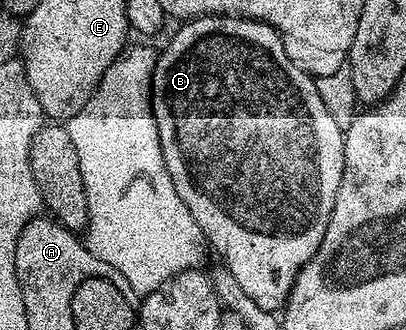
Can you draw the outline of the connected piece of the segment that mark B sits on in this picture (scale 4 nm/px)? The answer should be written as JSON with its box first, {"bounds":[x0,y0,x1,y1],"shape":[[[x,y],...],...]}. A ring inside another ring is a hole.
{"bounds":[150,16,344,313],"shape":[[[195,16],[192,20],[179,23],[174,37],[166,44],[166,49],[158,52],[158,61],[154,67],[154,77],[150,83],[150,109],[154,111],[154,121],[158,127],[160,150],[164,166],[180,194],[180,202],[188,206],[188,214],[196,218],[206,243],[222,255],[221,263],[240,282],[240,290],[256,302],[265,312],[277,313],[290,295],[290,287],[300,270],[316,254],[320,242],[324,242],[324,230],[332,218],[332,206],[336,206],[336,190],[344,174],[344,128],[328,114],[328,109],[317,93],[315,77],[305,72],[288,58],[280,34],[271,24],[263,20],[253,20],[247,16]]]}

